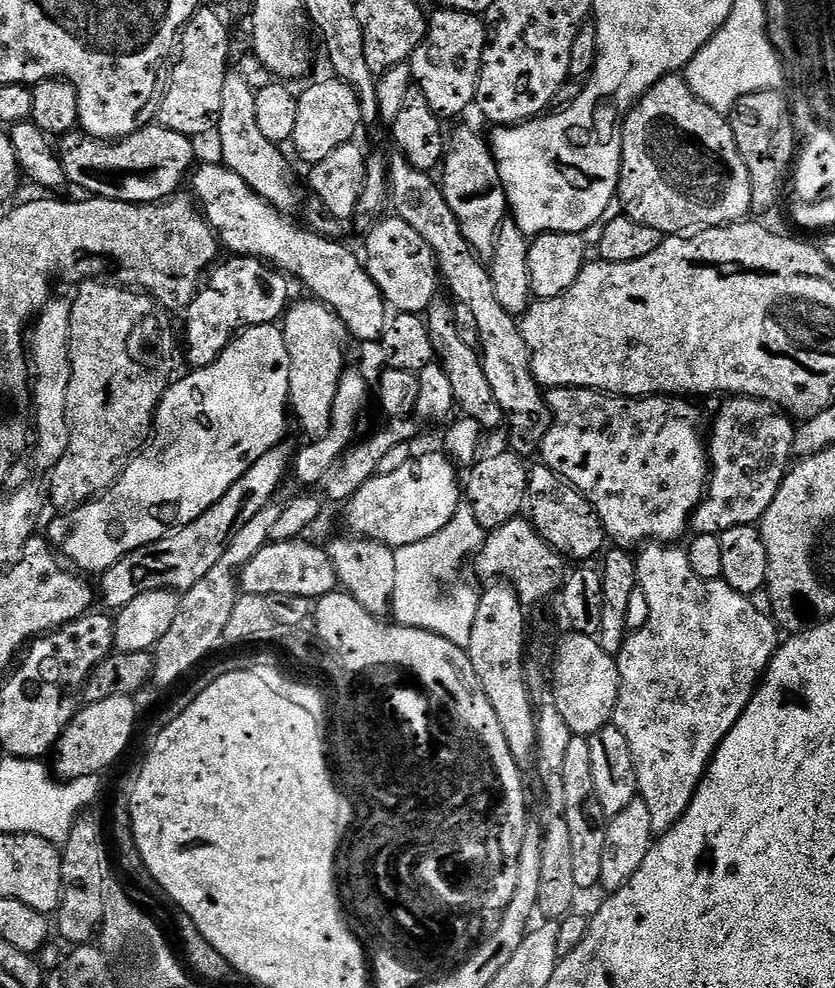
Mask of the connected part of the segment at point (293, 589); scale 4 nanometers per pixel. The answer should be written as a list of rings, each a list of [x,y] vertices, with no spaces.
[[[307,539],[277,540],[269,542],[250,558],[240,572],[240,591],[243,594],[259,596],[277,596],[278,594],[298,594],[298,598],[306,598],[313,602],[321,596],[337,591],[338,581],[334,562],[323,547],[307,544]]]

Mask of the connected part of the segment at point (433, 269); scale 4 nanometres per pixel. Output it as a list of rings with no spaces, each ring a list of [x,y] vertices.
[[[385,218],[373,224],[366,234],[368,258],[366,267],[370,278],[387,301],[387,307],[396,312],[427,313],[432,301],[437,299],[438,269],[426,238],[399,218]]]

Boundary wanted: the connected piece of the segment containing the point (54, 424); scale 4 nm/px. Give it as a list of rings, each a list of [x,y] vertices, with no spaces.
[[[53,298],[41,308],[30,328],[26,355],[31,376],[32,406],[34,409],[34,450],[32,468],[47,473],[66,454],[70,442],[69,414],[66,410],[66,390],[70,390],[70,310],[72,300]]]

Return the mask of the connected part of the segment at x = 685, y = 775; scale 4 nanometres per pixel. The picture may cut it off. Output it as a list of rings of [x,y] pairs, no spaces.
[[[652,542],[641,547],[639,552],[635,557],[636,578],[639,591],[642,596],[644,592],[644,600],[648,603],[648,621],[636,633],[633,631],[625,639],[624,645],[621,646],[615,657],[617,668],[620,671],[620,689],[611,723],[618,730],[622,730],[622,734],[626,734],[626,742],[630,742],[630,754],[634,758],[636,767],[636,786],[639,799],[644,800],[646,806],[650,806],[650,826],[653,833],[663,834],[676,827],[682,814],[686,814],[705,772],[708,771],[708,765],[712,762],[712,755],[719,750],[720,743],[724,741],[726,734],[730,734],[730,730],[736,725],[738,718],[746,710],[746,706],[752,701],[752,696],[756,693],[765,670],[768,669],[768,663],[772,661],[772,655],[776,653],[778,625],[765,609],[763,612],[762,609],[755,608],[749,597],[738,594],[738,590],[730,587],[723,578],[718,580],[698,578],[698,574],[694,574],[694,570],[690,566],[690,558],[683,547]]]

